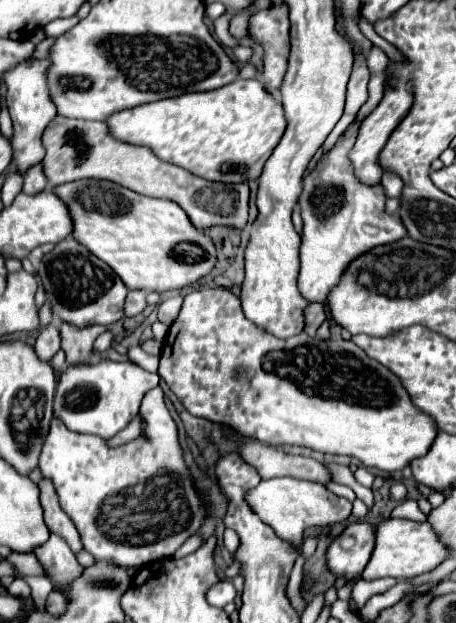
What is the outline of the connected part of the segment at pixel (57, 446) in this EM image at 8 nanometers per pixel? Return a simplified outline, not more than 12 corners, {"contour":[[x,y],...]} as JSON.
{"contour":[[157,386],[110,448],[52,418],[40,470],[96,560],[170,558],[208,516]]}

